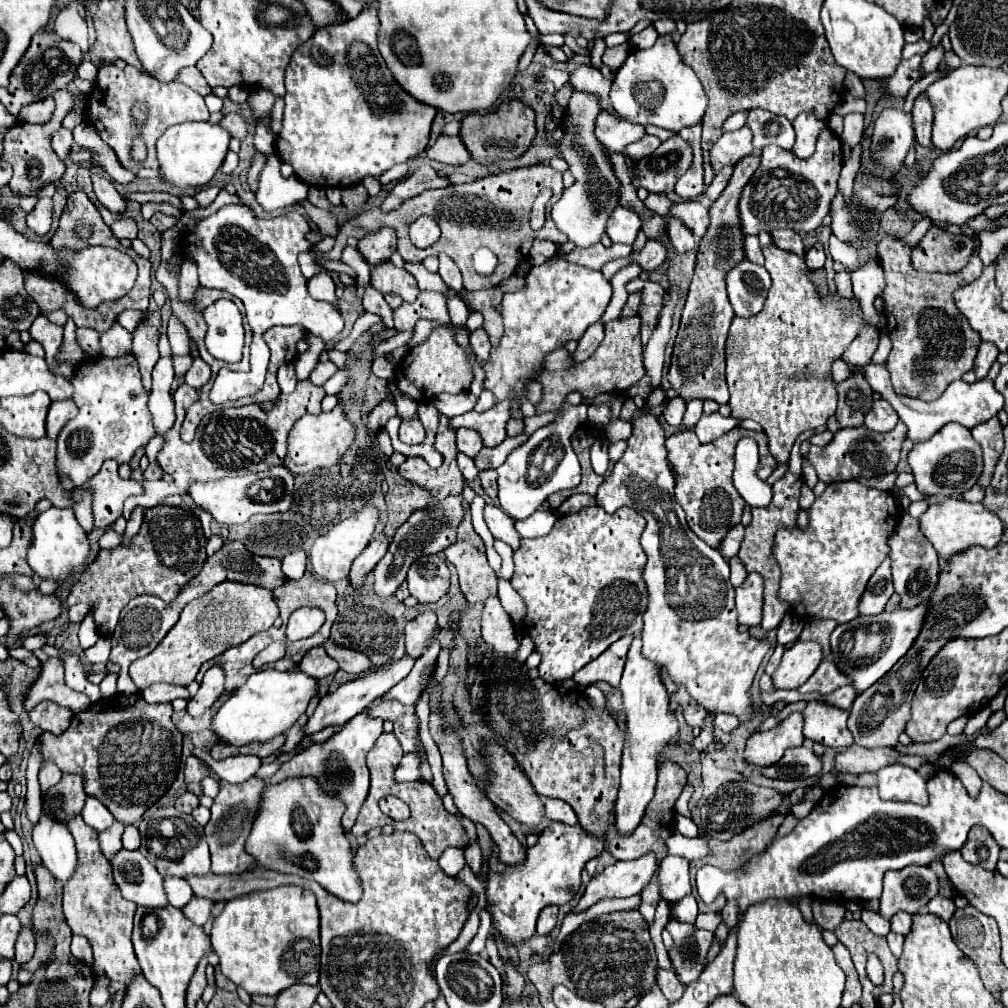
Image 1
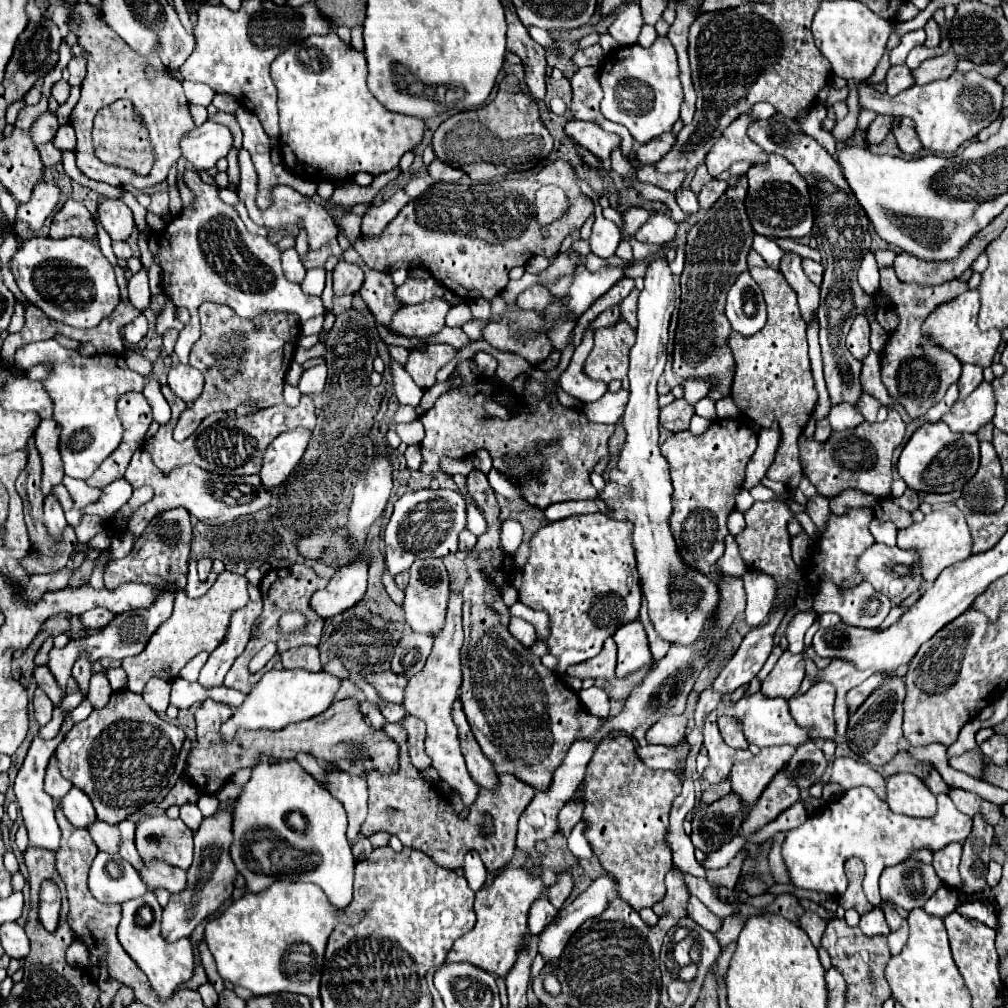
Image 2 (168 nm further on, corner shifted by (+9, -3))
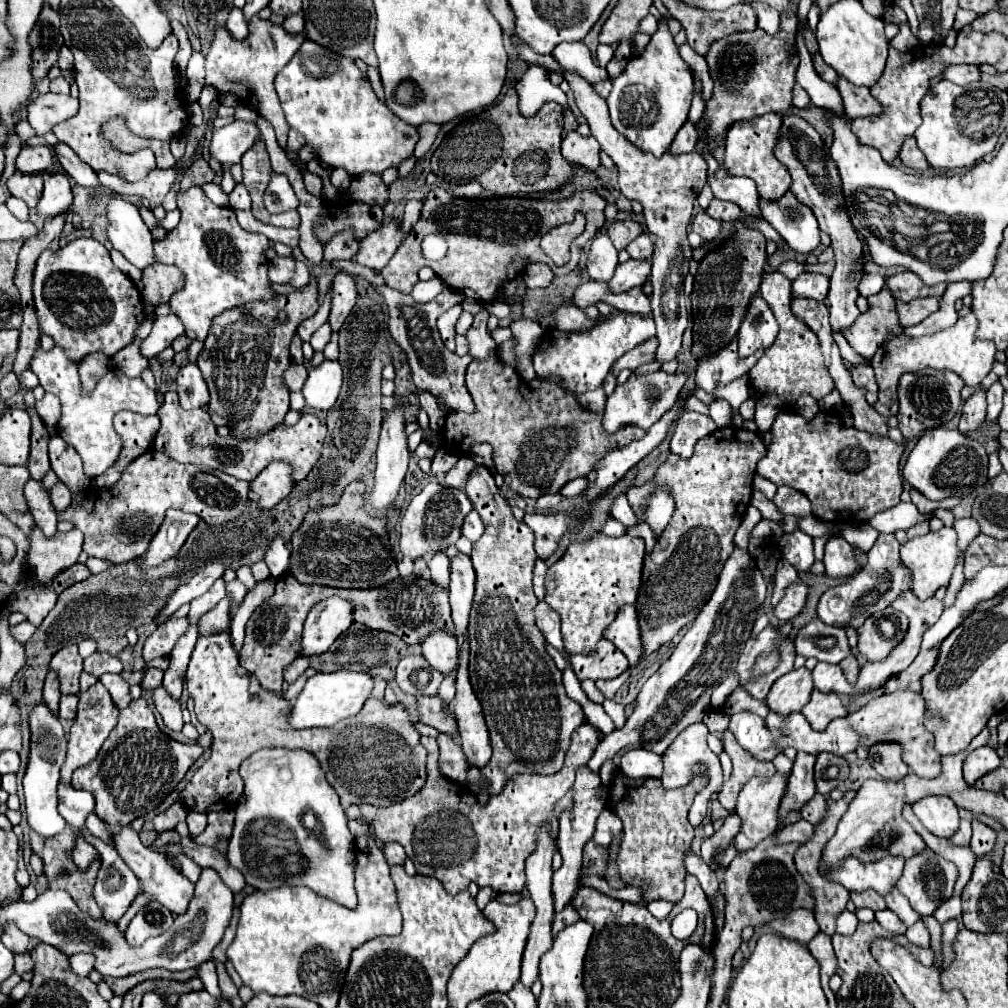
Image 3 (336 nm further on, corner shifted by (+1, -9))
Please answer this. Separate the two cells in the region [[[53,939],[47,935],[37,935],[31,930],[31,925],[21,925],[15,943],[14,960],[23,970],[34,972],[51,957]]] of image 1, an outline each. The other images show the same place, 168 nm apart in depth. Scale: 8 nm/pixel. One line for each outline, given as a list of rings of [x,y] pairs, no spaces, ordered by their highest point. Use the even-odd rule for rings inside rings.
[[[21,925],[21,930],[18,933],[18,938],[15,943],[14,960],[18,964],[28,962],[35,954],[36,939],[35,933],[31,930],[31,925]]]
[[[35,935],[36,947],[35,954],[28,962],[21,964],[21,968],[27,972],[34,972],[37,967],[40,967],[47,959],[51,957],[53,949],[53,939],[47,935]]]

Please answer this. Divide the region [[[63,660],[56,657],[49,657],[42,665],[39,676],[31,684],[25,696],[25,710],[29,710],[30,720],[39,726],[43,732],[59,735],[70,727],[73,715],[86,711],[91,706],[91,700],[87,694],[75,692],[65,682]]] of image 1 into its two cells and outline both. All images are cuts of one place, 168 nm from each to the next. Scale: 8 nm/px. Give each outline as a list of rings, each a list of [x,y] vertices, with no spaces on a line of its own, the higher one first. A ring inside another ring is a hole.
[[[49,657],[42,665],[39,676],[31,684],[25,696],[25,710],[31,710],[42,701],[51,701],[58,706],[69,708],[73,715],[86,711],[91,706],[87,694],[75,692],[65,682],[63,660]]]
[[[42,701],[29,710],[30,720],[43,732],[59,735],[70,727],[73,717],[69,708],[51,701]]]

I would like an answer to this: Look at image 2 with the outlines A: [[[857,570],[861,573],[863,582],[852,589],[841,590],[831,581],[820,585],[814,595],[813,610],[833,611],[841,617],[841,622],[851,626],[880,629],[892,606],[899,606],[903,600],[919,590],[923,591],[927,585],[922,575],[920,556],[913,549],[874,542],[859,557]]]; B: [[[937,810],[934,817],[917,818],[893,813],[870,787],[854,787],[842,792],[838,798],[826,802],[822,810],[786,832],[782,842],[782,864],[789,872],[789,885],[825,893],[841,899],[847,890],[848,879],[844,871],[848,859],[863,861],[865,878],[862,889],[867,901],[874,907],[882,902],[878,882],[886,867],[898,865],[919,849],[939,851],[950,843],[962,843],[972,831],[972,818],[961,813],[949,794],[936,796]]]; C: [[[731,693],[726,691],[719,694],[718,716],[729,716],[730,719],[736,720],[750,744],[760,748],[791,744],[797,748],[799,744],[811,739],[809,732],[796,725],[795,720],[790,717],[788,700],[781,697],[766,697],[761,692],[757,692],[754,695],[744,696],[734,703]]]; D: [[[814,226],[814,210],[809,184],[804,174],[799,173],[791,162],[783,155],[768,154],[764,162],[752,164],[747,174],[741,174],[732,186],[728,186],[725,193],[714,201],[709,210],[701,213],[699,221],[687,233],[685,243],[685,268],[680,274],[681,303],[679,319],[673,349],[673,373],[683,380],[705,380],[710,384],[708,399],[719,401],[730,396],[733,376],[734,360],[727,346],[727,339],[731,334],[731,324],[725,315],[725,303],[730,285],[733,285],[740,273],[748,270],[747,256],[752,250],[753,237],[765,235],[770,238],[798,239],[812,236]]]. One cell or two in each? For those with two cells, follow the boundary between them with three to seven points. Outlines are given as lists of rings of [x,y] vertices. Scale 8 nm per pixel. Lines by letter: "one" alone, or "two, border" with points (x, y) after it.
A: two, border (863, 582), (867, 581), (875, 589), (882, 592), (892, 605)
B: one
C: one
D: two, border (747, 173), (744, 206), (749, 224), (755, 234)

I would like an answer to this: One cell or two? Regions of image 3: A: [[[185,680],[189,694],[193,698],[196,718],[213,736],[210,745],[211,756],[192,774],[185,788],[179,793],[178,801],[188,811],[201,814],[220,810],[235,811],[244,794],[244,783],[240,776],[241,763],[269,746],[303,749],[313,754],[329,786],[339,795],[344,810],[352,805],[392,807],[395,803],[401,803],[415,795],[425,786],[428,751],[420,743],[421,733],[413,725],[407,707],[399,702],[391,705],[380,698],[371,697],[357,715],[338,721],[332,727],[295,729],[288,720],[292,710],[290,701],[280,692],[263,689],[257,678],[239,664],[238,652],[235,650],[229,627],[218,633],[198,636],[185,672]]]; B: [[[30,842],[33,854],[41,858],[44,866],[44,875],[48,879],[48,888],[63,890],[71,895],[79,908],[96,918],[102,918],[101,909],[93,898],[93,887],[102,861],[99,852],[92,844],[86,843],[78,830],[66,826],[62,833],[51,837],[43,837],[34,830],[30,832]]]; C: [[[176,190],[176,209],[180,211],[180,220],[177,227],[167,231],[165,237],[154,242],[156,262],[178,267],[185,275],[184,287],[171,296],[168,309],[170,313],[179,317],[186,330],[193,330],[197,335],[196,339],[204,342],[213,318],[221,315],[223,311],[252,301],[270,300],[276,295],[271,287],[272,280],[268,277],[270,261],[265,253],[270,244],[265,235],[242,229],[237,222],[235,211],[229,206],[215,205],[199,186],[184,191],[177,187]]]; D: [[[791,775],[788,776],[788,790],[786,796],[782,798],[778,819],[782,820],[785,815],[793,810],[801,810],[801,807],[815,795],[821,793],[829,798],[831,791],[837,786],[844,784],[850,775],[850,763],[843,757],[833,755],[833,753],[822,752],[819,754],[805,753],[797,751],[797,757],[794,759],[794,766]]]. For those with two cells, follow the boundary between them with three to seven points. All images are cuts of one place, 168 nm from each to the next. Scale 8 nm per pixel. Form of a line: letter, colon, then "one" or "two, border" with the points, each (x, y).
A: one
B: two, border (78, 834), (71, 851), (74, 864), (84, 870), (97, 857), (99, 858)
C: one
D: two, border (818, 754), (813, 768), (813, 780), (816, 791)

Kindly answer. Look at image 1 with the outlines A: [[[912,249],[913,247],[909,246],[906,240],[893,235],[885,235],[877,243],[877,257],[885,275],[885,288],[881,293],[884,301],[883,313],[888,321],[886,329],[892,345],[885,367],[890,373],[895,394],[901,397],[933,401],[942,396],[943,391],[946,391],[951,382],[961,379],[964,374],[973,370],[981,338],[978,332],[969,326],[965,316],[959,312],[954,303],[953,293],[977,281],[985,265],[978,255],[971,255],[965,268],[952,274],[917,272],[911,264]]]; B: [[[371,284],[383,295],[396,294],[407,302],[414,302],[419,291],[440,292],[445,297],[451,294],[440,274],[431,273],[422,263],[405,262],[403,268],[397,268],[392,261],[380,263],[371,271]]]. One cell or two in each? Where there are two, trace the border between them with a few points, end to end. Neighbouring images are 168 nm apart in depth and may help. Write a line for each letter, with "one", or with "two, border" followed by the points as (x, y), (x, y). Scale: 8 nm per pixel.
A: one
B: two, border (404, 267), (416, 280), (419, 290)

